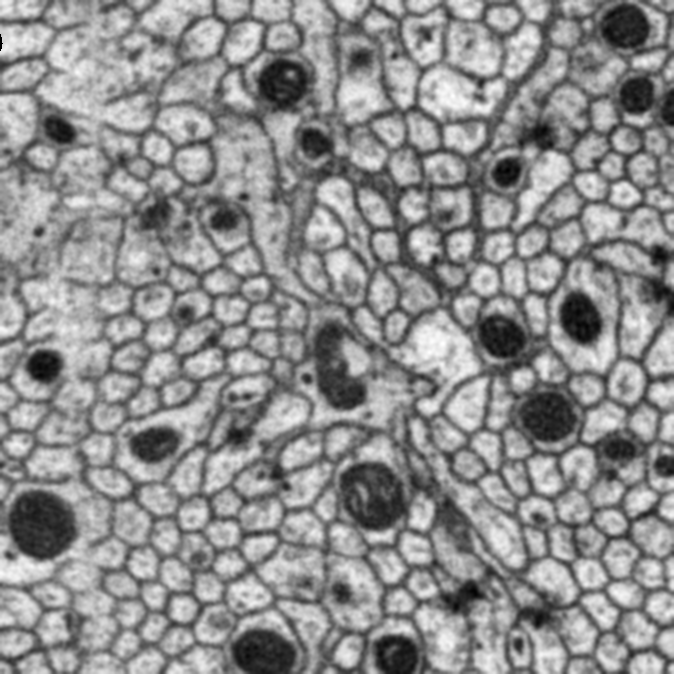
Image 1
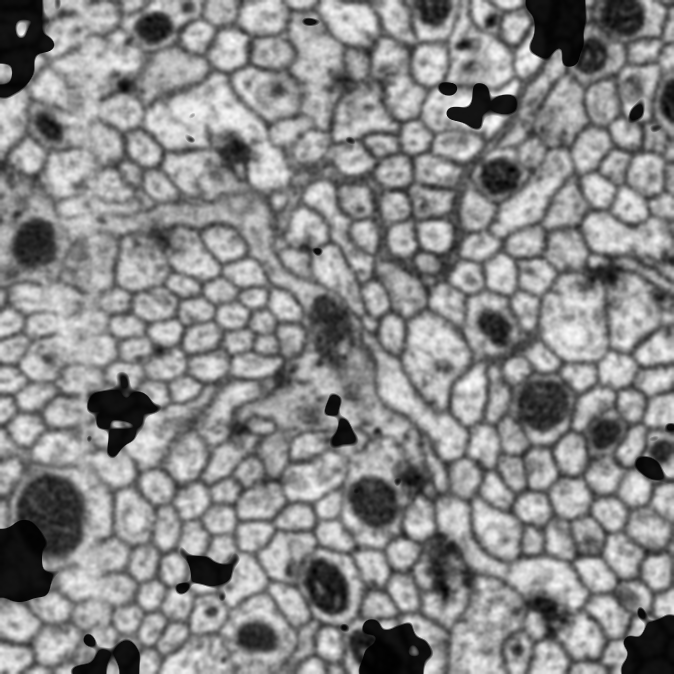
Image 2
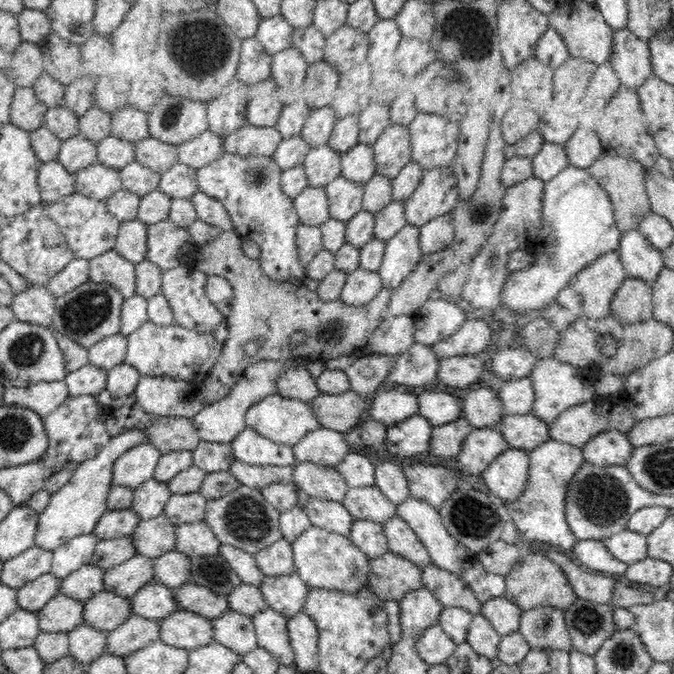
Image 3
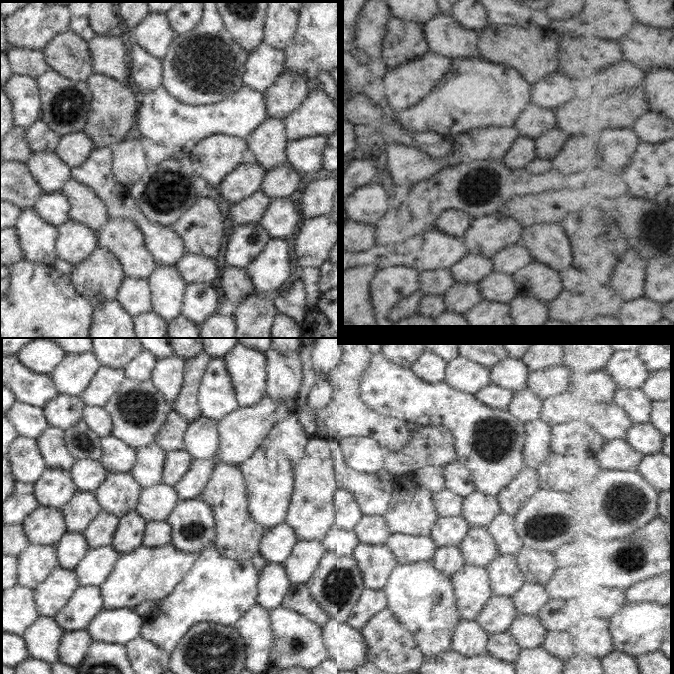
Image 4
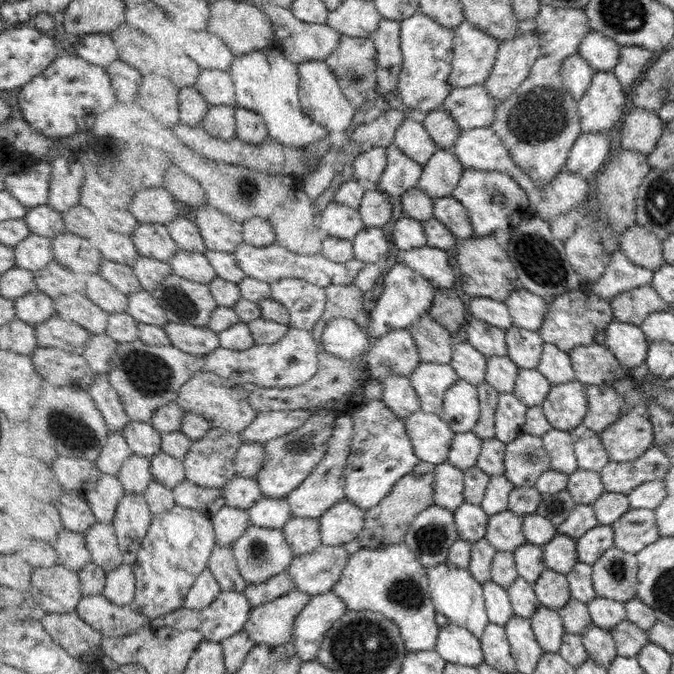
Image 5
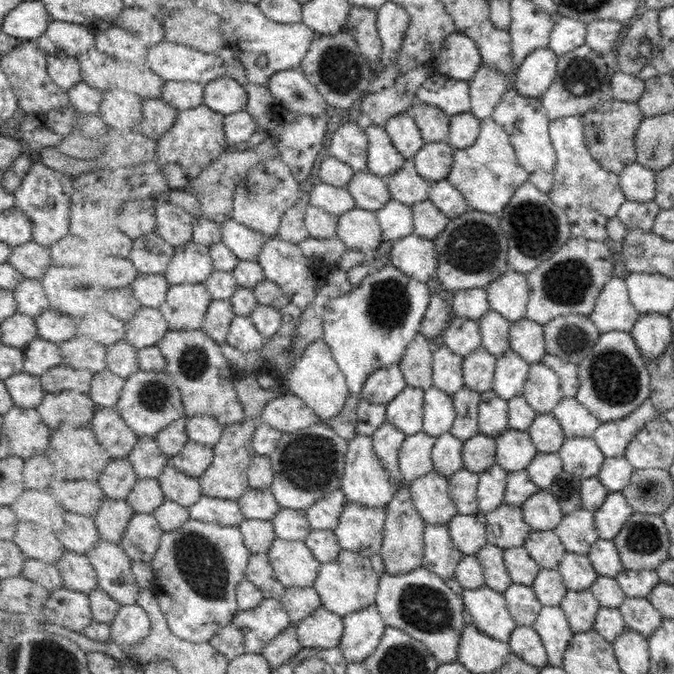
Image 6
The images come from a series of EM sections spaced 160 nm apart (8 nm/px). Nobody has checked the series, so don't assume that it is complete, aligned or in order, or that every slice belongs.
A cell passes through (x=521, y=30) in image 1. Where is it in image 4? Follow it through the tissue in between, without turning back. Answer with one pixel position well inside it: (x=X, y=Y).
(x=145, y=71)

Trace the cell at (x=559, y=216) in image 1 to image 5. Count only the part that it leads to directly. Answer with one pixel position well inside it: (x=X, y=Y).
(x=630, y=310)

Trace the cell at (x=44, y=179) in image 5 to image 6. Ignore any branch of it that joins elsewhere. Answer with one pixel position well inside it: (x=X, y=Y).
(x=12, y=227)

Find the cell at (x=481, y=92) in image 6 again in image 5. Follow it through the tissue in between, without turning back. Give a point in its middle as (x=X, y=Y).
(x=517, y=58)

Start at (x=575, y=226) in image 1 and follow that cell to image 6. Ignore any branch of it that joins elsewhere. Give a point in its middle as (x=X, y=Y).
(x=571, y=338)

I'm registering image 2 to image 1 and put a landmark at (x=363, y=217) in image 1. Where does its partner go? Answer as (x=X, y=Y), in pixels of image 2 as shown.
(x=349, y=216)

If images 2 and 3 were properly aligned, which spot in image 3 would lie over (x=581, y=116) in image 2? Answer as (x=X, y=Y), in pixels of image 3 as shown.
(x=529, y=603)

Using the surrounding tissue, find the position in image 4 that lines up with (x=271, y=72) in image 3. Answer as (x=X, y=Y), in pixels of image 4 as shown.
(x=602, y=438)

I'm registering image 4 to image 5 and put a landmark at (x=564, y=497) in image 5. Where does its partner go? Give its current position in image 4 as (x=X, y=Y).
(x=82, y=431)

